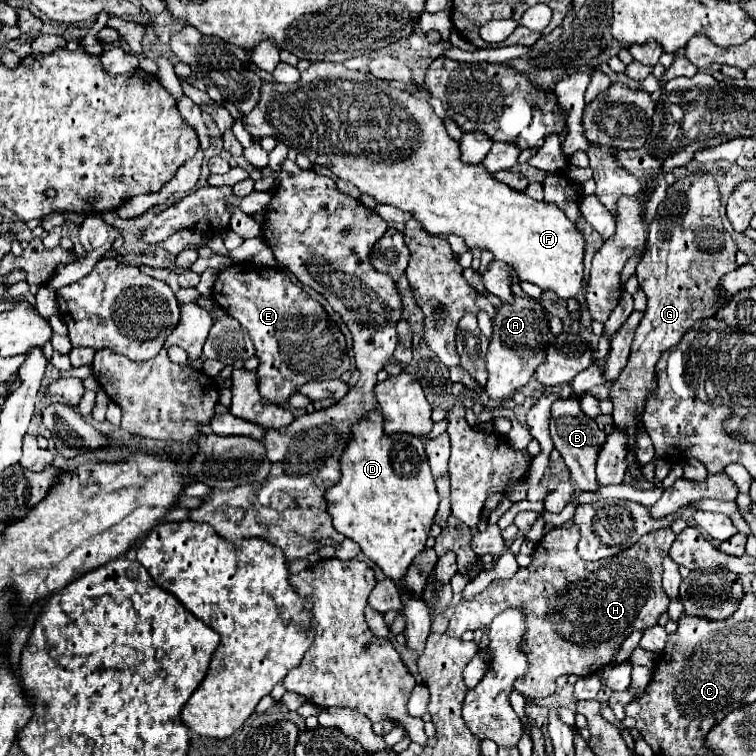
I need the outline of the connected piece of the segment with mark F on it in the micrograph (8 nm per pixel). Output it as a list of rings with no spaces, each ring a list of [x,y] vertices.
[[[314,62],[308,70],[300,72],[300,80],[294,82],[294,84],[272,84],[268,80],[262,80],[262,86],[260,86],[260,100],[258,104],[254,106],[254,112],[246,114],[242,118],[244,122],[244,128],[252,134],[252,136],[258,136],[258,138],[264,138],[264,136],[272,136],[276,138],[276,142],[284,142],[286,146],[294,148],[298,154],[306,154],[312,162],[320,164],[320,166],[328,166],[340,180],[344,182],[352,182],[362,194],[368,194],[372,198],[376,198],[378,204],[390,204],[390,206],[396,206],[404,212],[414,212],[416,220],[422,224],[422,228],[430,234],[456,234],[456,236],[462,236],[468,250],[472,248],[478,248],[478,250],[490,250],[494,254],[496,260],[502,260],[506,264],[510,264],[518,278],[520,280],[526,280],[526,282],[532,282],[536,286],[540,286],[542,290],[552,290],[556,292],[558,298],[562,300],[568,300],[568,298],[574,298],[578,296],[578,292],[582,290],[582,282],[584,282],[584,248],[586,248],[586,240],[584,240],[584,234],[578,230],[578,226],[574,222],[570,222],[566,218],[566,214],[556,206],[556,204],[550,204],[550,202],[538,202],[530,196],[526,196],[524,192],[518,192],[518,190],[512,190],[508,188],[506,184],[498,182],[482,164],[466,164],[460,160],[460,144],[450,138],[444,130],[444,122],[442,118],[438,118],[432,110],[432,106],[426,102],[426,100],[414,100],[408,96],[408,100],[404,100],[404,94],[398,94],[400,90],[394,90],[388,86],[386,82],[386,90],[382,86],[382,82],[378,78],[372,76],[372,82],[370,82],[370,74],[366,72],[356,72],[356,70],[348,70],[344,64],[332,64],[332,62]]]

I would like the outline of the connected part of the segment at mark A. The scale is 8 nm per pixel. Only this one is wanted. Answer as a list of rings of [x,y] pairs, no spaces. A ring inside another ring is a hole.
[[[514,296],[512,302],[502,302],[496,308],[492,328],[494,332],[486,354],[486,370],[488,370],[486,392],[490,398],[504,400],[512,398],[532,378],[534,370],[546,360],[546,348],[550,344],[548,340],[552,338],[552,332],[546,308],[534,298],[518,298],[518,296]]]

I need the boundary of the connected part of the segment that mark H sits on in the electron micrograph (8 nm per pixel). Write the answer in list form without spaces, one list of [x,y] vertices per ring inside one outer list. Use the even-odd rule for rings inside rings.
[[[576,526],[572,528],[554,528],[550,530],[538,544],[532,554],[532,562],[528,568],[520,568],[512,578],[504,580],[498,578],[490,582],[486,590],[482,590],[478,596],[474,596],[468,602],[460,602],[450,618],[448,636],[460,638],[466,630],[476,628],[488,628],[490,620],[510,608],[510,606],[524,606],[528,614],[528,632],[526,632],[526,654],[530,656],[530,672],[524,678],[518,678],[514,682],[514,688],[528,700],[546,698],[554,692],[556,678],[566,674],[576,676],[590,676],[596,674],[610,656],[620,648],[620,644],[634,632],[634,630],[646,630],[650,626],[656,626],[658,616],[668,608],[670,598],[666,596],[662,588],[662,558],[668,554],[676,534],[666,528],[658,532],[650,532],[638,540],[632,548],[626,552],[620,552],[618,556],[612,556],[610,560],[598,560],[598,562],[586,562],[578,556],[576,546],[580,540],[580,530]]]

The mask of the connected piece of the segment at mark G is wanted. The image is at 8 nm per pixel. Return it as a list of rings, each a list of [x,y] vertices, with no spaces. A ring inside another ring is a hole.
[[[694,174],[690,178],[676,180],[666,190],[666,198],[648,226],[648,246],[636,268],[640,288],[648,296],[648,308],[636,328],[630,360],[610,390],[610,400],[614,404],[612,418],[616,426],[626,428],[630,436],[628,462],[634,474],[638,474],[636,460],[632,456],[636,434],[634,412],[642,412],[644,398],[654,390],[654,366],[660,354],[676,346],[696,320],[714,316],[720,306],[728,302],[728,298],[724,300],[718,296],[718,280],[738,268],[738,248],[732,236],[724,230],[718,208],[720,194],[714,178]]]

